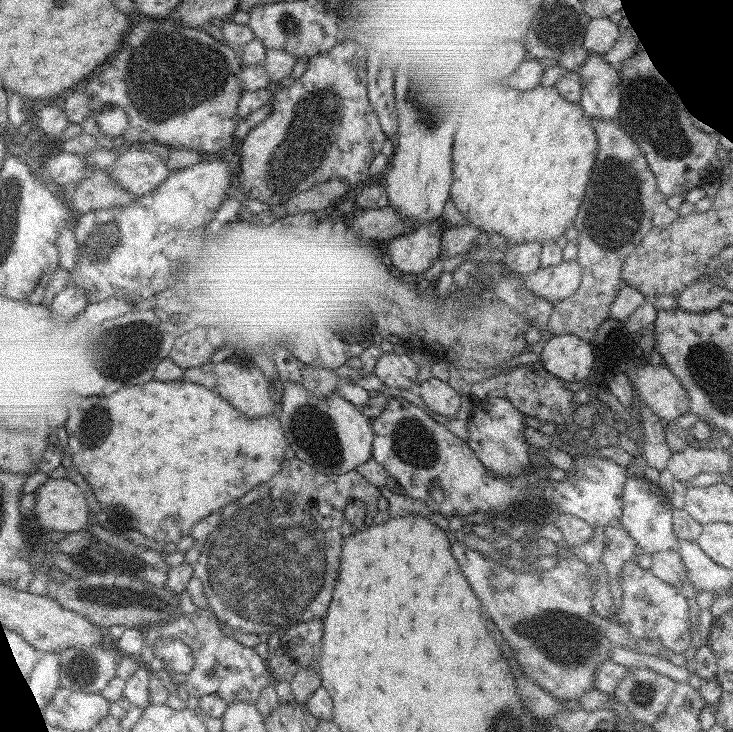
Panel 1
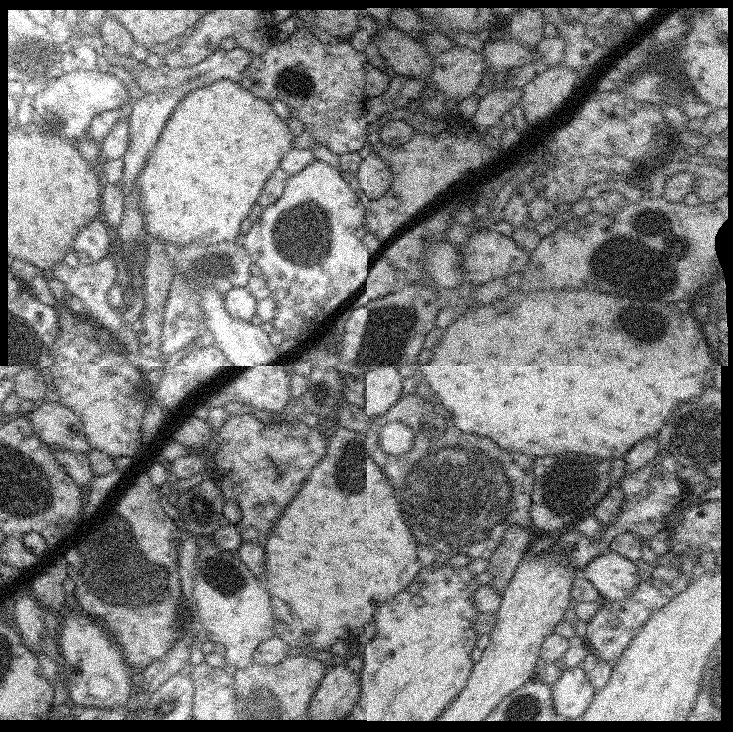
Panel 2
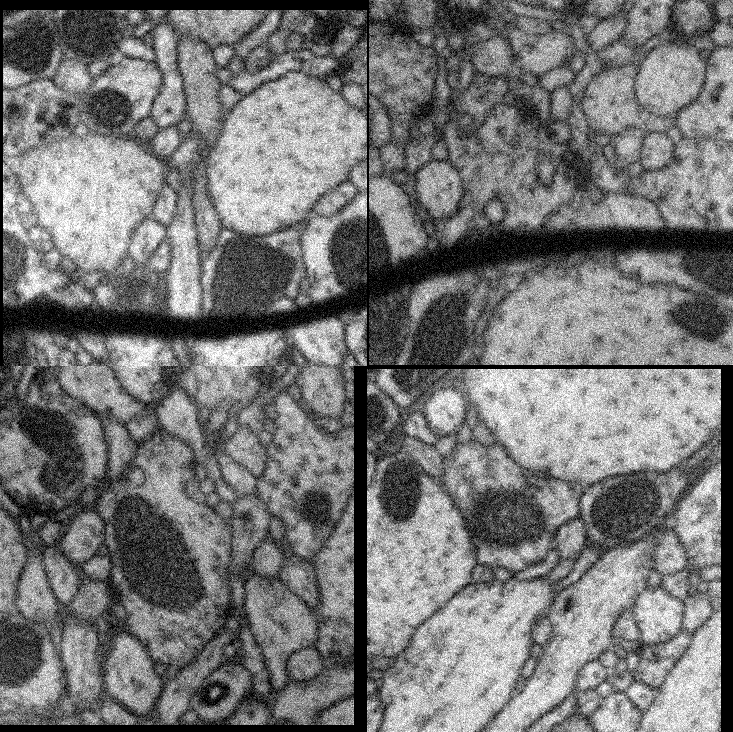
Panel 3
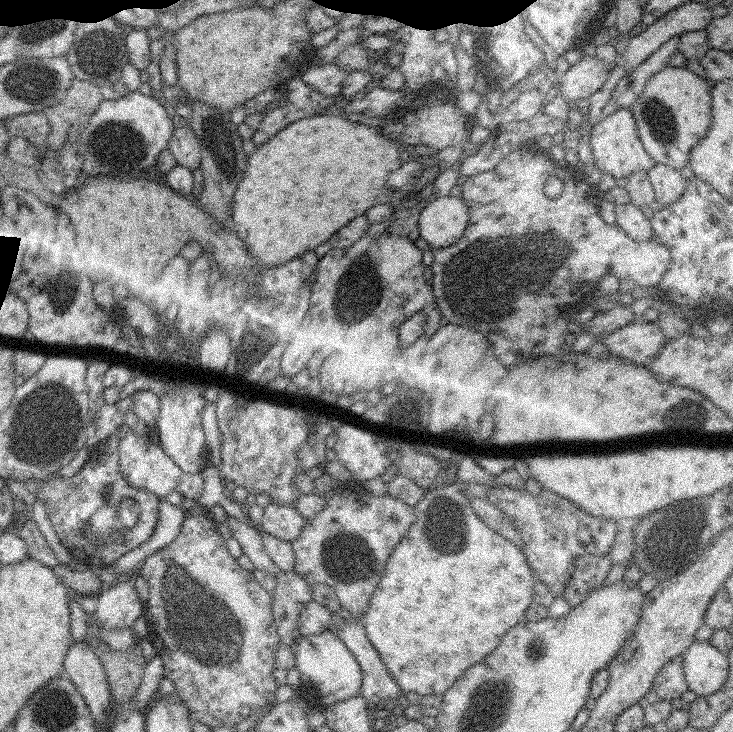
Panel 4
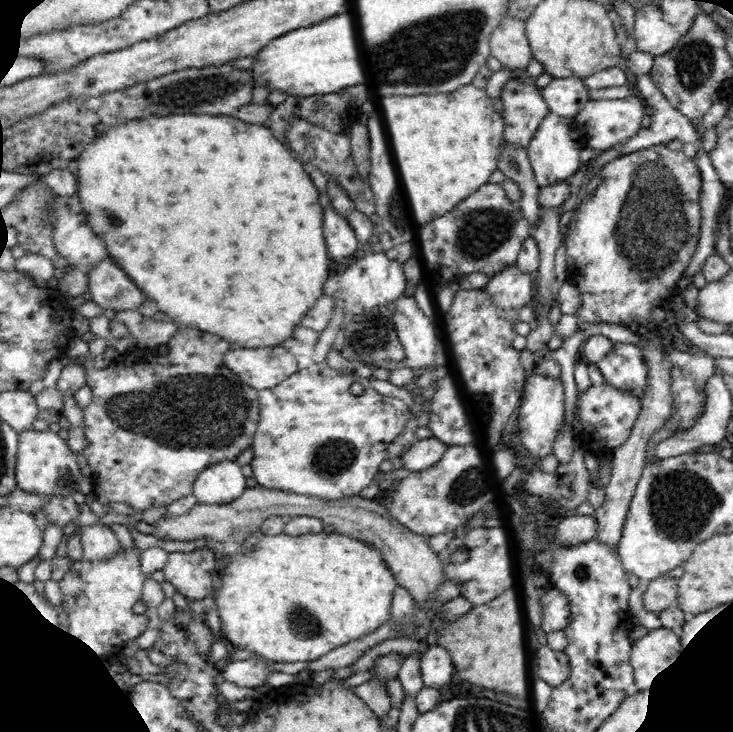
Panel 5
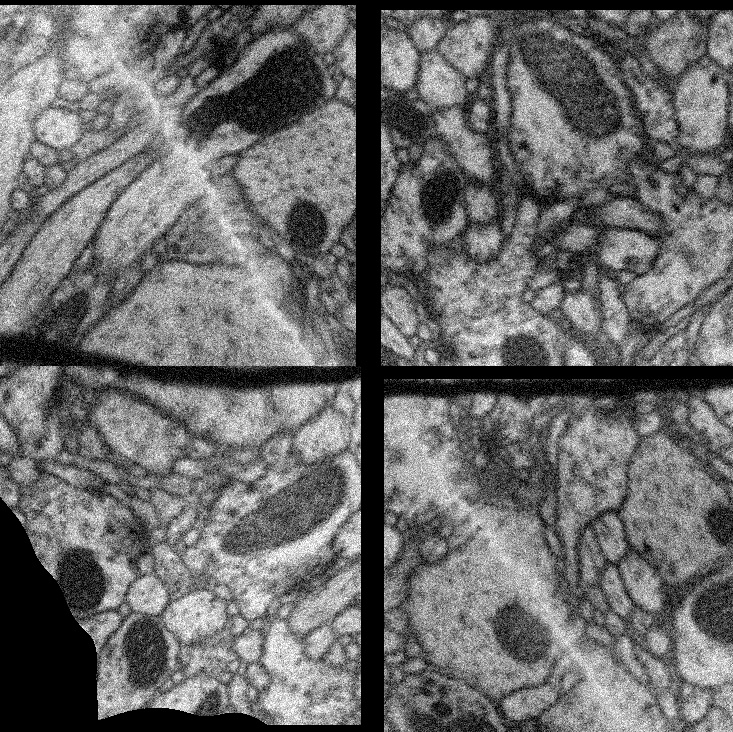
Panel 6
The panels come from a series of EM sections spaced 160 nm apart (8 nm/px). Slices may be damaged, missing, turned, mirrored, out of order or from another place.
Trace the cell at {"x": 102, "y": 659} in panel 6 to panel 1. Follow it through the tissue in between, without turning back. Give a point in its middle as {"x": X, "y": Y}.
{"x": 724, "y": 543}

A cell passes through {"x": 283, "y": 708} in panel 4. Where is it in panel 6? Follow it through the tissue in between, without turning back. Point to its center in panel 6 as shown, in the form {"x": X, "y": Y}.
{"x": 465, "y": 45}

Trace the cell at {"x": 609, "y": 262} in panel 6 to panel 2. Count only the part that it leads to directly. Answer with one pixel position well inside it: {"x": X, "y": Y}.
{"x": 11, "y": 483}

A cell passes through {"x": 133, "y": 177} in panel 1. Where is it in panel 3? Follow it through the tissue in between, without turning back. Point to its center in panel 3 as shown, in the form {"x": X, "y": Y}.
{"x": 85, "y": 534}

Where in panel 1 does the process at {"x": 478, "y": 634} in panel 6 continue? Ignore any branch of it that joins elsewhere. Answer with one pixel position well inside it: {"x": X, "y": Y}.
{"x": 522, "y": 161}

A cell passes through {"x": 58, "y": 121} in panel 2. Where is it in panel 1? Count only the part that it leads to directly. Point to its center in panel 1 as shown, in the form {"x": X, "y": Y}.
{"x": 600, "y": 97}

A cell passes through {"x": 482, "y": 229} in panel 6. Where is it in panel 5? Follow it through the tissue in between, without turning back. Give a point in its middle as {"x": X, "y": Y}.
{"x": 512, "y": 287}

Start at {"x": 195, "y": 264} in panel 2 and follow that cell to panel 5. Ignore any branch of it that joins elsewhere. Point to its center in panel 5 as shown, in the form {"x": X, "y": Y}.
{"x": 446, "y": 495}

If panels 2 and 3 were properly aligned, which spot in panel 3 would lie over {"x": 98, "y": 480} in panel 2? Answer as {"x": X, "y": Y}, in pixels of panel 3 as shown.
{"x": 112, "y": 426}

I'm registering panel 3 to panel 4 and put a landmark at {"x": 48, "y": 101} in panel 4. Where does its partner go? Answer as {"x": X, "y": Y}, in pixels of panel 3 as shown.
{"x": 32, "y": 71}

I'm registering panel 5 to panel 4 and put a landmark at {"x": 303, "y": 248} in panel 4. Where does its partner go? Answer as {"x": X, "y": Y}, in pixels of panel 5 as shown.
{"x": 361, "y": 545}

